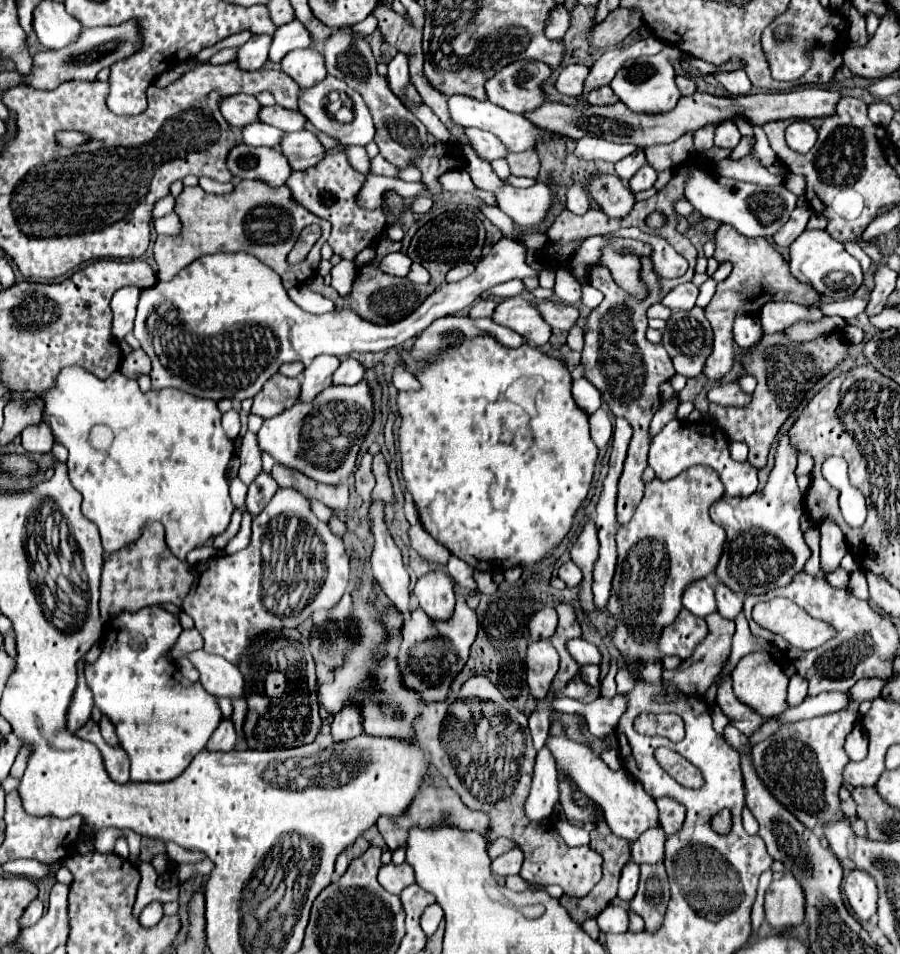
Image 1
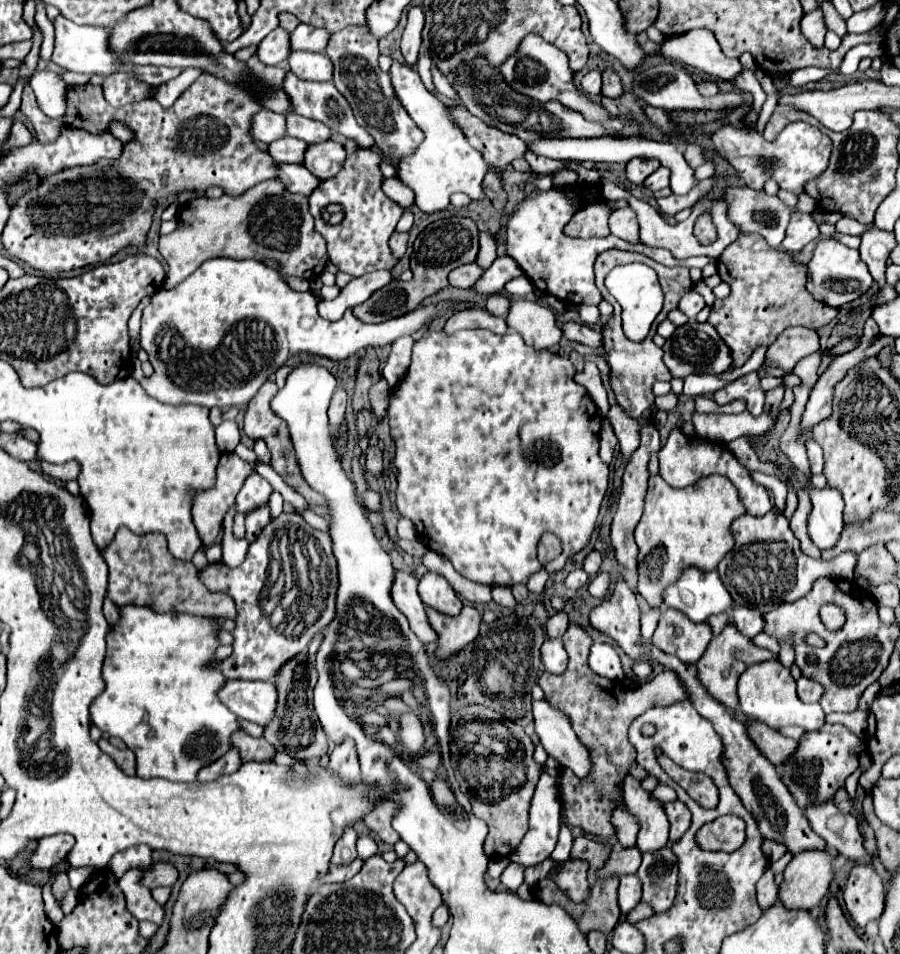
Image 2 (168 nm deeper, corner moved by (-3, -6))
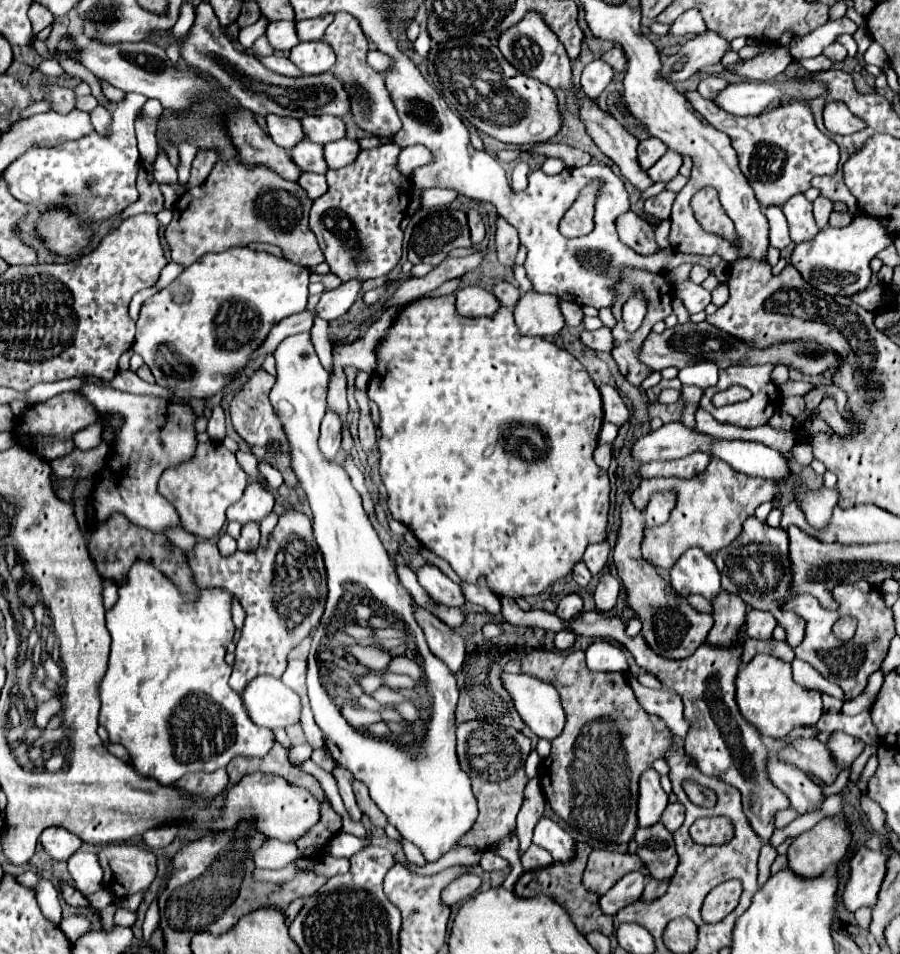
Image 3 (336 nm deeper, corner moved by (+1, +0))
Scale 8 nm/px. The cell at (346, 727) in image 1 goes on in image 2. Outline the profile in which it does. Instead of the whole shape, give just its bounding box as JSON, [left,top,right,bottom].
[330,739,360,785]

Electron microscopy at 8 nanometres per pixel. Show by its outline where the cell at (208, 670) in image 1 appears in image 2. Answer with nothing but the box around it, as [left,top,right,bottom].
[220,681,278,727]

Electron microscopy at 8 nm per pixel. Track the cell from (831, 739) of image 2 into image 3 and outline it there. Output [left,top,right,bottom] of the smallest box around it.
[826,731,864,767]

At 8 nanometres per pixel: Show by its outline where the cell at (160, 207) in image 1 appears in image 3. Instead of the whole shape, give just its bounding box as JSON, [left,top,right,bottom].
[122,159,164,219]

